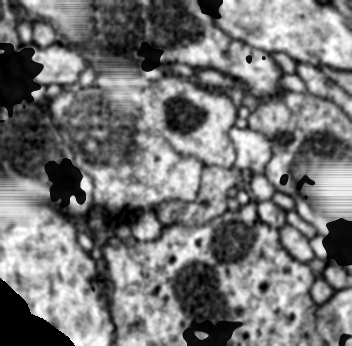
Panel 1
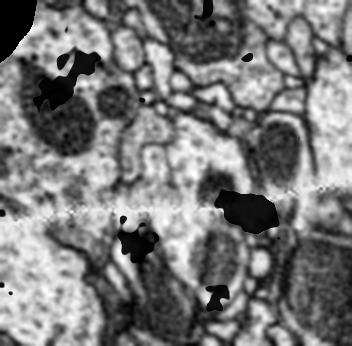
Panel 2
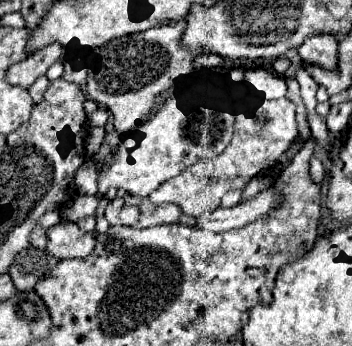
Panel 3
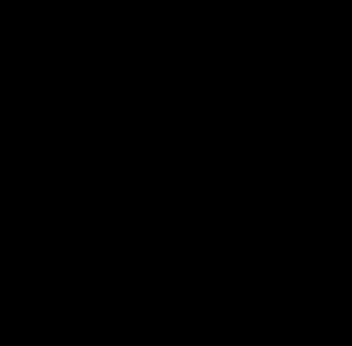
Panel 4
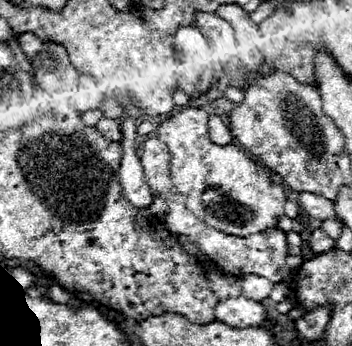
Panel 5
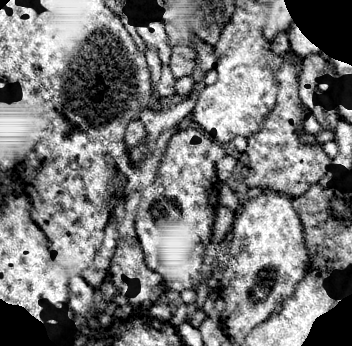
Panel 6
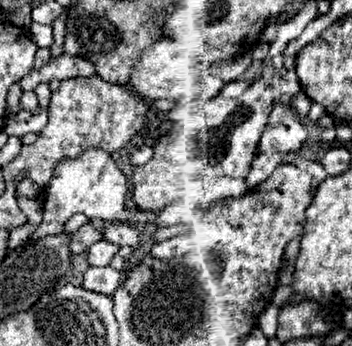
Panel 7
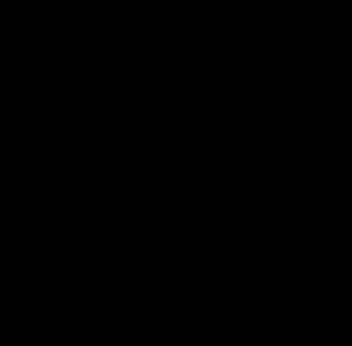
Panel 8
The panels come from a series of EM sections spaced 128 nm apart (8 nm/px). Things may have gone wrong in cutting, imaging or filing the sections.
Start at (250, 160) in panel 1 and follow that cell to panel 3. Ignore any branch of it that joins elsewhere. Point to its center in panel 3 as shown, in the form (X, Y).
(126, 77)

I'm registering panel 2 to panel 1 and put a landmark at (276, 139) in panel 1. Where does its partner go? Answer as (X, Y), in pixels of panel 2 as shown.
(225, 84)

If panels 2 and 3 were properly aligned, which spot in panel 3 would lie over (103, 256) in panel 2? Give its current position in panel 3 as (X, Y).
(276, 232)

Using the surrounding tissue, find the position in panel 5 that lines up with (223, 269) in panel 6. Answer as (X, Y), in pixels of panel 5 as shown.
(289, 181)

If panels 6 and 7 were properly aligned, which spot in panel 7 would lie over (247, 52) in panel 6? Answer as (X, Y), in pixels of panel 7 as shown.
(40, 213)

